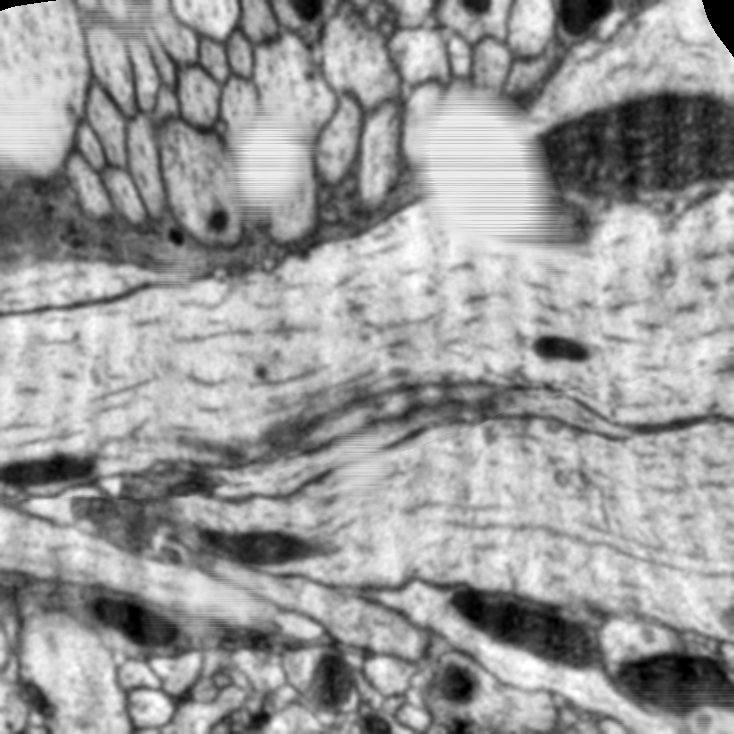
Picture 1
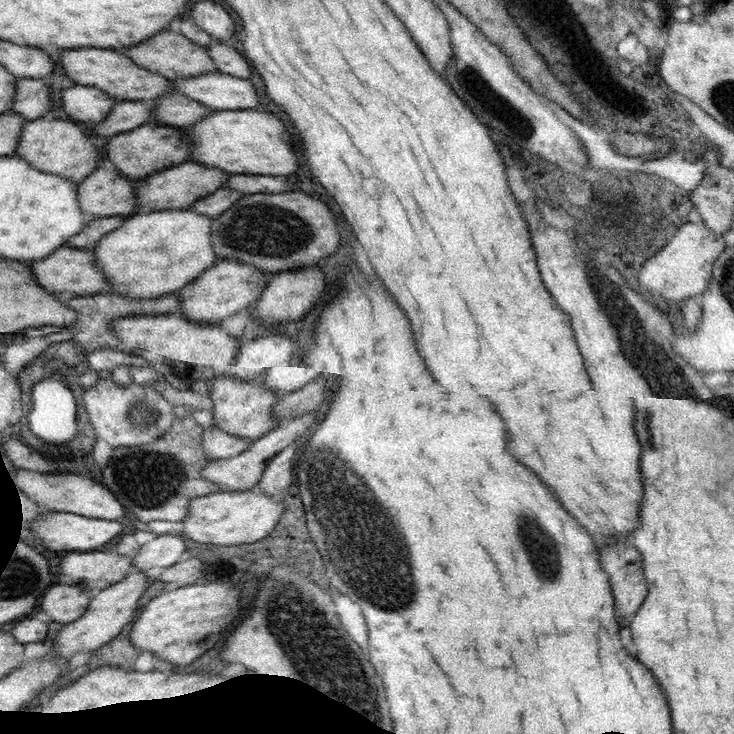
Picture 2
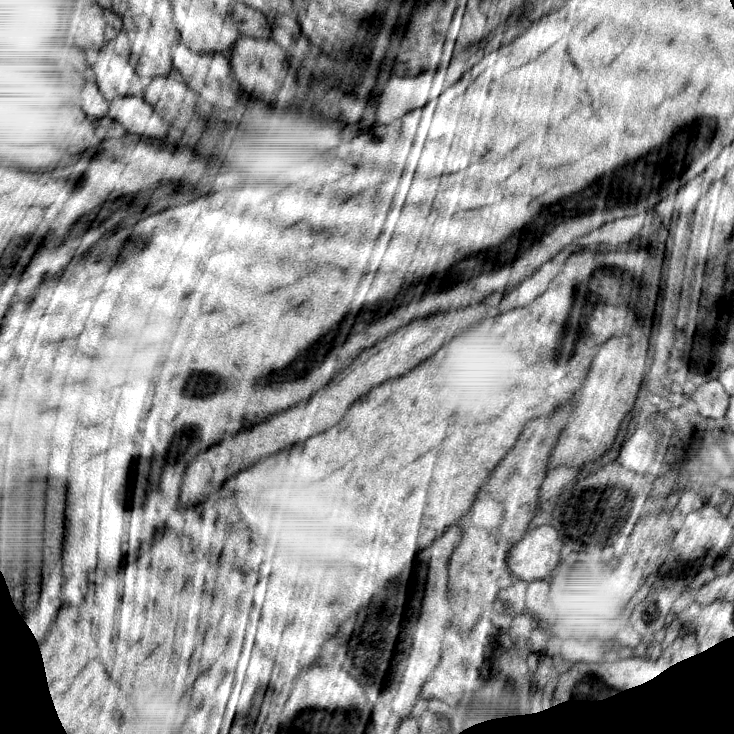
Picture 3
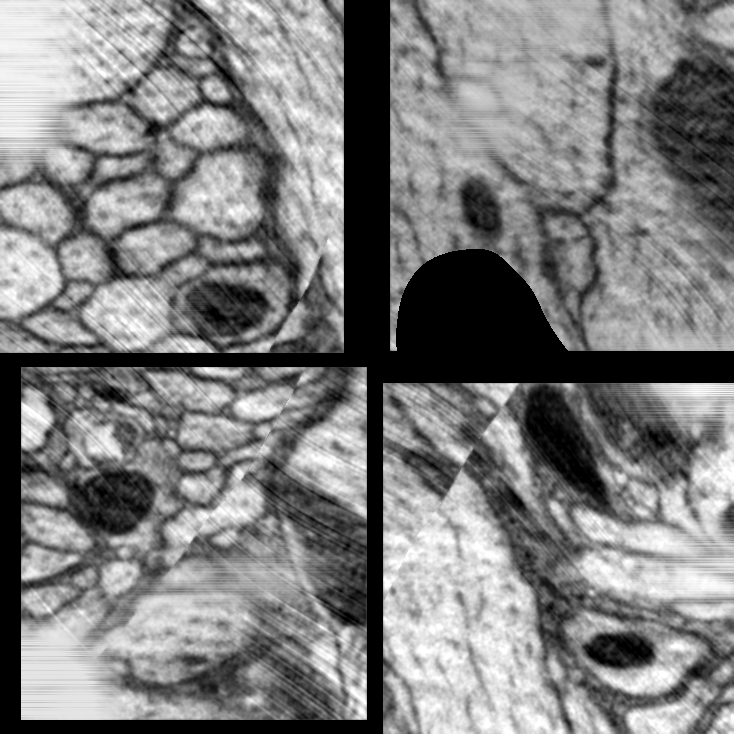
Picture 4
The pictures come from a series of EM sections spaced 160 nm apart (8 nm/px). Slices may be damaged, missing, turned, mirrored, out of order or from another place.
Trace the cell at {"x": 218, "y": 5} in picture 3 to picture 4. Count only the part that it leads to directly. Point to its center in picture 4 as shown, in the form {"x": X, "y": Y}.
{"x": 126, "y": 316}

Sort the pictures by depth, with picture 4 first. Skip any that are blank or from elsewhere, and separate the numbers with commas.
4, 2, 1, 3

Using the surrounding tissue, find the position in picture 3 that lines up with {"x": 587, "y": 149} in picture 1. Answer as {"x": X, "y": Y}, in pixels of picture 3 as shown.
{"x": 32, "y": 245}

